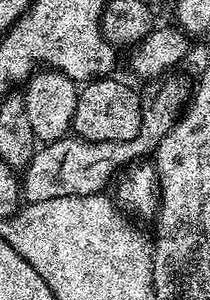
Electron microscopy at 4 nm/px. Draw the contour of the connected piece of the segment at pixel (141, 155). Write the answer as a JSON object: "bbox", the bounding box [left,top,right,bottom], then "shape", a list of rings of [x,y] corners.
{"bbox":[21,75,190,204],"shape":[[[166,75],[156,85],[156,91],[141,98],[143,105],[142,125],[139,135],[130,141],[90,142],[73,135],[58,141],[43,144],[37,148],[33,159],[23,170],[21,176],[21,196],[27,204],[53,200],[54,197],[90,196],[101,194],[120,170],[151,156],[162,137],[172,131],[173,126],[183,114],[190,99],[190,83],[178,77]]]}

